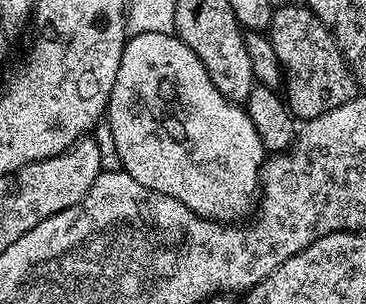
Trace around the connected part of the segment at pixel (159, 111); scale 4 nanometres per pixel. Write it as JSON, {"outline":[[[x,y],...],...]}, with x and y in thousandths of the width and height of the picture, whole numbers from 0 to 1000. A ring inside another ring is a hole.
{"outline":[[[399,105],[363,115],[342,138],[290,368],[295,431],[328,520],[325,546],[366,582],[377,609],[399,609],[399,622],[445,641],[473,641],[557,720],[604,740],[675,724],[702,678],[713,625],[710,553],[727,520],[721,470],[735,500],[765,503],[795,484],[814,441],[784,336],[754,309],[746,289],[691,283],[672,329],[675,378],[664,349],[607,319],[607,306],[585,293],[585,266],[574,266],[552,201],[541,201],[536,178],[478,112]]]}

